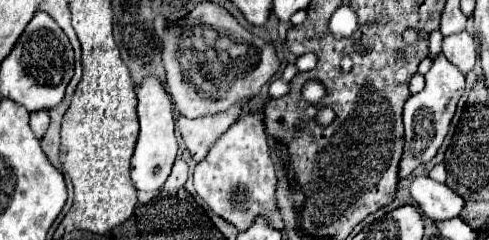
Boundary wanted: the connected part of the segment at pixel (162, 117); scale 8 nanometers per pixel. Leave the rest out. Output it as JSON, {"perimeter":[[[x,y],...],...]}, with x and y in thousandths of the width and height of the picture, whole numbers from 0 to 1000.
{"perimeter":[[[313,317],[292,325],[292,342],[276,367],[276,383],[280,383],[280,417],[284,417],[280,475],[284,475],[284,508],[288,508],[288,550],[284,550],[284,583],[280,583],[272,658],[268,658],[268,758],[280,792],[313,800],[337,767],[342,733],[350,725],[354,667],[362,650],[354,442],[350,442],[350,408],[337,383],[333,350]]]}

